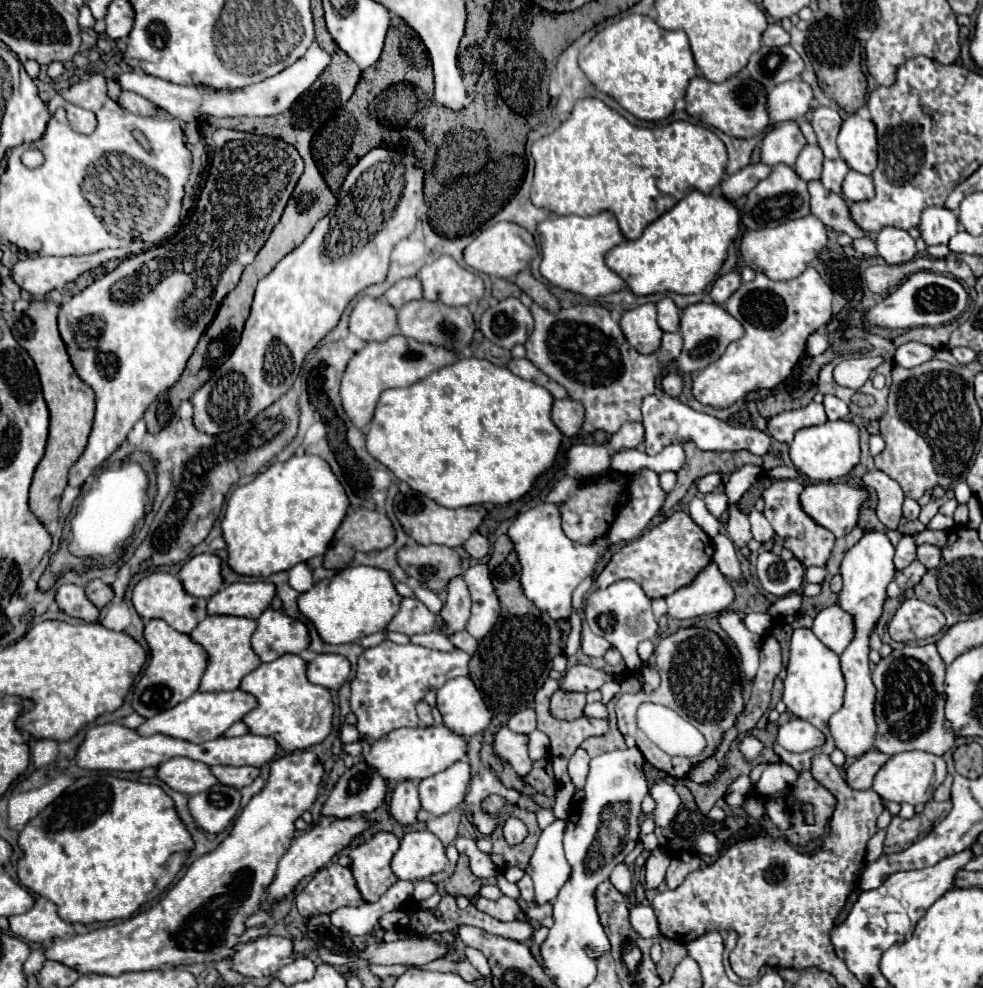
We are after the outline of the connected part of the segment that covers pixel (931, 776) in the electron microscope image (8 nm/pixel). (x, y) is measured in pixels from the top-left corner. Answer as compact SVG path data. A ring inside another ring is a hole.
M900 752L894 754L874 776L874 786L872 790L882 796L886 802L894 800L898 804L908 802L908 804L918 804L918 802L928 802L932 798L932 788L940 784L946 776L946 764L940 756L928 754L928 752Z

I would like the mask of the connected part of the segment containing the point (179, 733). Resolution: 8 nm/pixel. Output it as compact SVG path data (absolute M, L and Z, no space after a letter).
M238 690L232 692L196 692L188 700L176 704L170 710L164 710L152 718L148 718L142 726L136 728L140 736L152 736L152 734L164 734L178 740L186 740L192 744L204 744L208 740L220 738L234 722L242 720L246 712L250 712L256 706L254 696Z

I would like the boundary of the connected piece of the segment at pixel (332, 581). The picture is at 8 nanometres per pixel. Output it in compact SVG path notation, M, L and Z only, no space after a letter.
M348 566L298 598L298 610L314 624L326 644L352 644L368 634L382 632L398 608L400 596L394 590L394 580L388 572L372 566Z

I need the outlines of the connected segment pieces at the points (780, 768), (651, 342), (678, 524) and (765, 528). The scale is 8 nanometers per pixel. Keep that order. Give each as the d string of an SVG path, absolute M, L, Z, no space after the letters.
M784 762L766 764L766 768L764 768L758 784L754 786L754 790L762 796L774 796L776 792L790 788L796 778L798 778L798 772Z
M644 304L632 310L626 310L618 320L628 344L640 354L654 352L660 346L662 330L656 324L656 306Z
M674 512L658 526L644 532L638 540L622 546L596 578L596 584L600 588L608 588L618 580L634 580L642 586L650 600L666 598L678 588L690 584L694 576L710 562L712 552L714 550L710 536L698 524L694 524L694 520L686 512Z
M752 510L750 512L750 524L752 524L752 538L754 540L764 544L764 542L770 542L774 538L774 530L762 512Z

